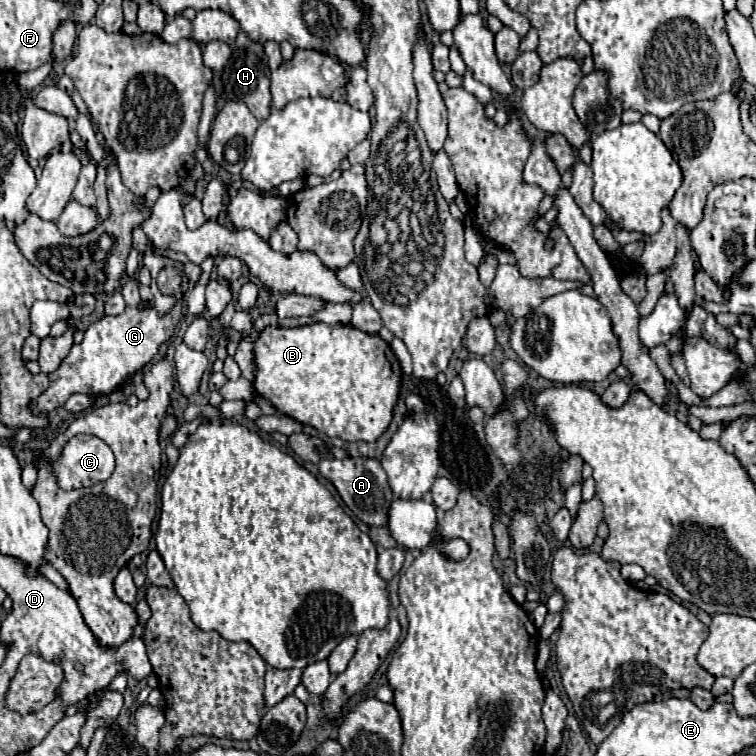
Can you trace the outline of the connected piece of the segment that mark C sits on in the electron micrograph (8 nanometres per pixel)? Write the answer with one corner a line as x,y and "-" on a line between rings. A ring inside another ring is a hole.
95,435
71,437
61,455
51,461
51,473
61,489
81,489
111,477
115,457
111,447

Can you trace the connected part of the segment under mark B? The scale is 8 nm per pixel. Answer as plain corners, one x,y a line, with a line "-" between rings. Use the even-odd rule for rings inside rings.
311,323
311,325
303,325
303,327
293,327
293,329
283,329
283,327
267,327
259,339
255,341
255,363
257,363
257,373
255,373
255,391
265,397
267,401
271,401
279,413
303,423
303,425
311,425
317,431
327,433
329,437
341,437
343,441
375,441
391,423
391,413
393,407
397,403
399,397
399,387
401,387
401,365
395,357
395,353
391,351
389,343
383,341
379,335
369,335
365,331
355,329
353,325
325,325
325,323

